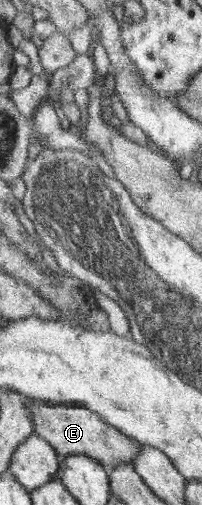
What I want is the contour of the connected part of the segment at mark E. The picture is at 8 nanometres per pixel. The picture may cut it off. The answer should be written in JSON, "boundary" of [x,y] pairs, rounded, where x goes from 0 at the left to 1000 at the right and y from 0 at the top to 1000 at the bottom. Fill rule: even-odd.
{"boundary":[[[149,794],[149,806],[168,814],[173,855],[218,865],[302,901],[307,907],[401,899],[485,911],[540,931],[589,925],[599,919],[653,917],[698,897],[698,879],[599,851],[540,842],[535,836],[421,804],[267,802],[243,794]]]}

